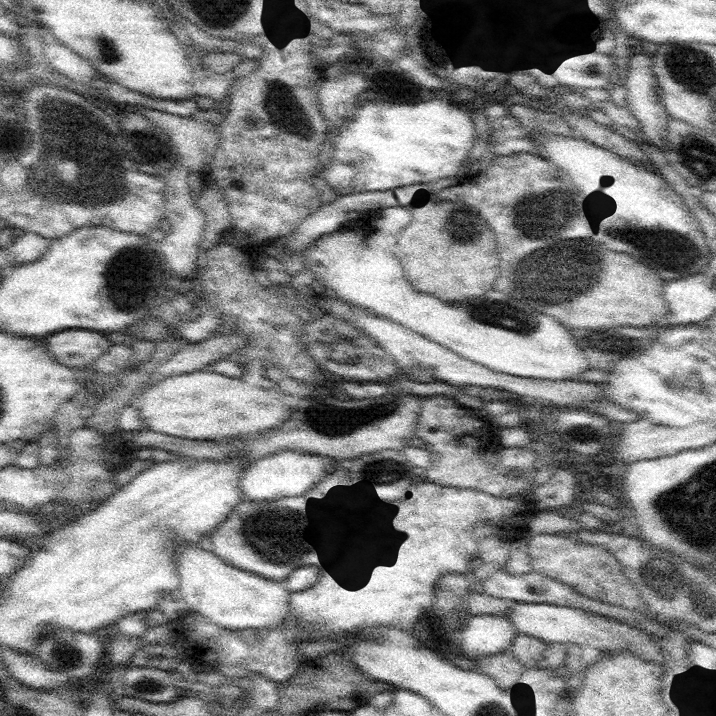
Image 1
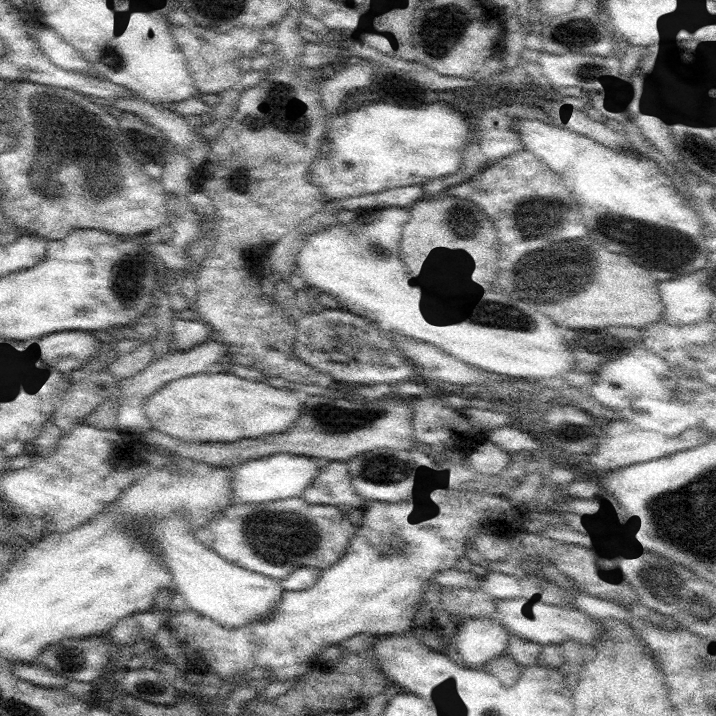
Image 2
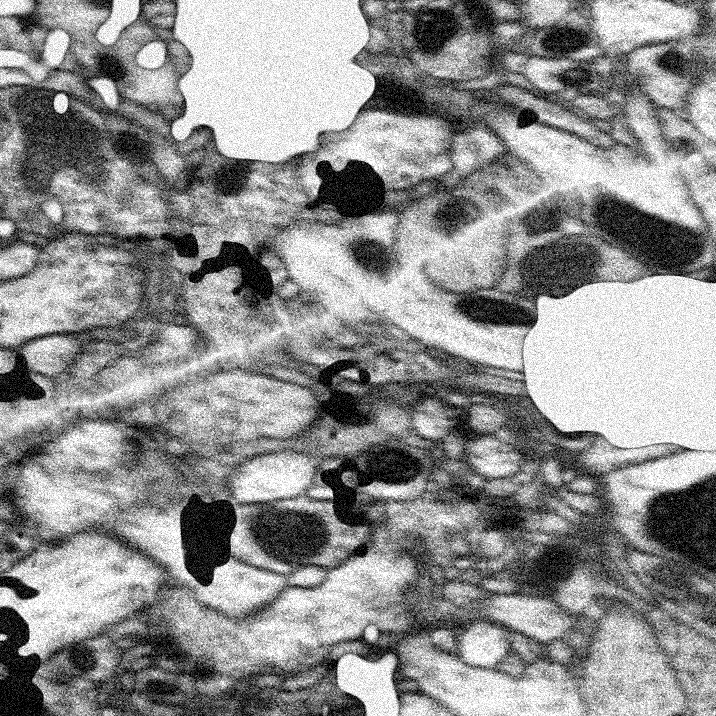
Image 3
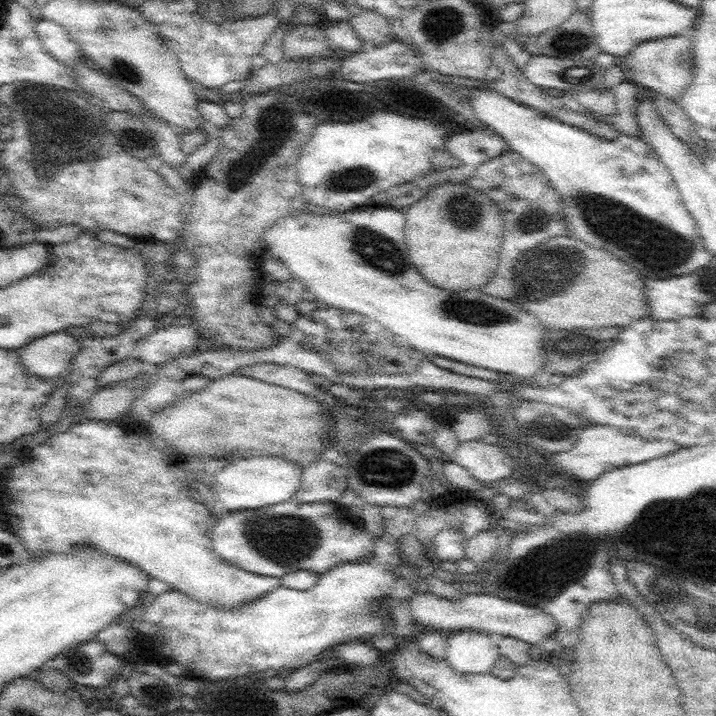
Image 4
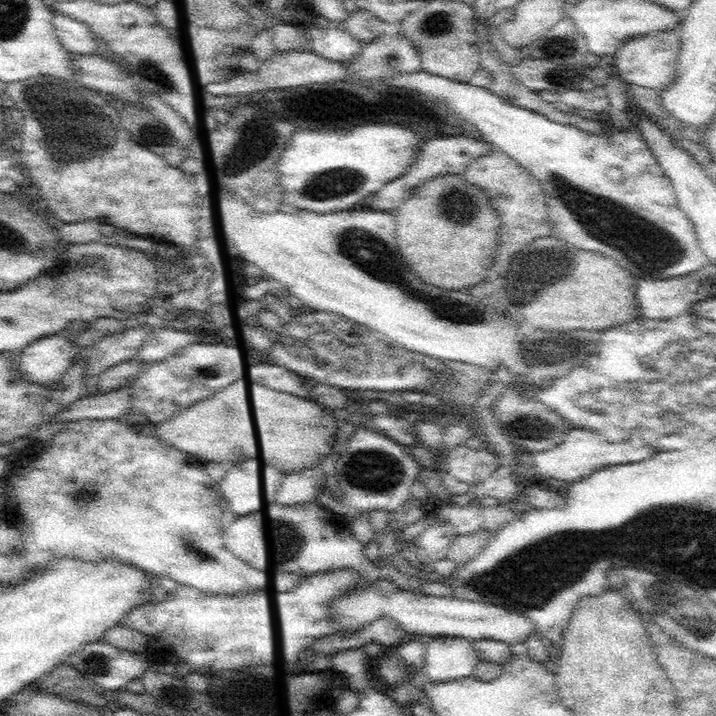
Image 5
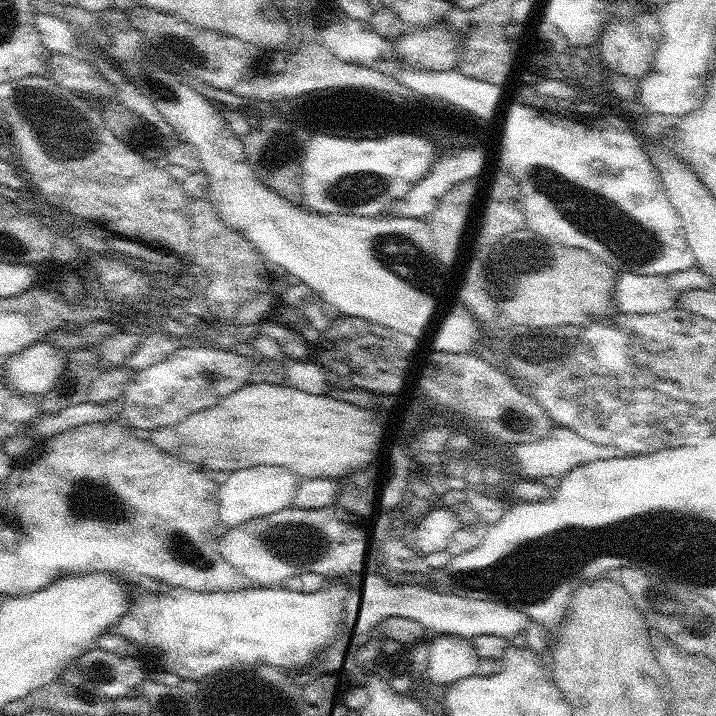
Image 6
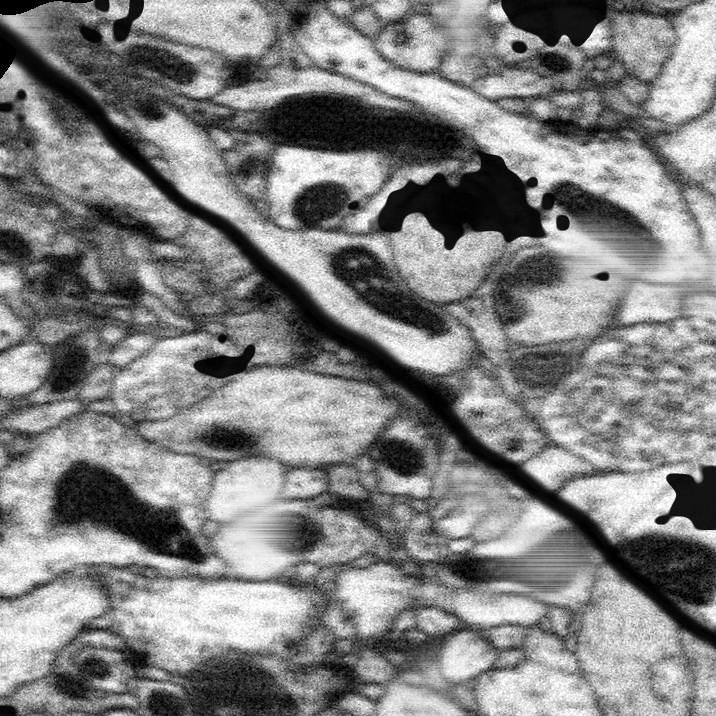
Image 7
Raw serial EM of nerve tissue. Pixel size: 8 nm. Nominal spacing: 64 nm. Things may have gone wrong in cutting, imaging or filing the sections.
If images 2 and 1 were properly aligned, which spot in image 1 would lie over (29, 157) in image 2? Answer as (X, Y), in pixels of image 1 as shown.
(29, 157)

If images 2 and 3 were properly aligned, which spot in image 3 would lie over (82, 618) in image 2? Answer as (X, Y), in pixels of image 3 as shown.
(90, 615)

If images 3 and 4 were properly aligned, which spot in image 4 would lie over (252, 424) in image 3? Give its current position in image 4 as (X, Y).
(244, 427)

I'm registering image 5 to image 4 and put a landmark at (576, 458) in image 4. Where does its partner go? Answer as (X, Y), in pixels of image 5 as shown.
(569, 459)

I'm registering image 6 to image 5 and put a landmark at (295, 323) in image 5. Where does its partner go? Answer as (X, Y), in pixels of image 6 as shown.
(330, 326)

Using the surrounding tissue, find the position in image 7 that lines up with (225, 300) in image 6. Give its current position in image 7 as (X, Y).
(223, 281)

